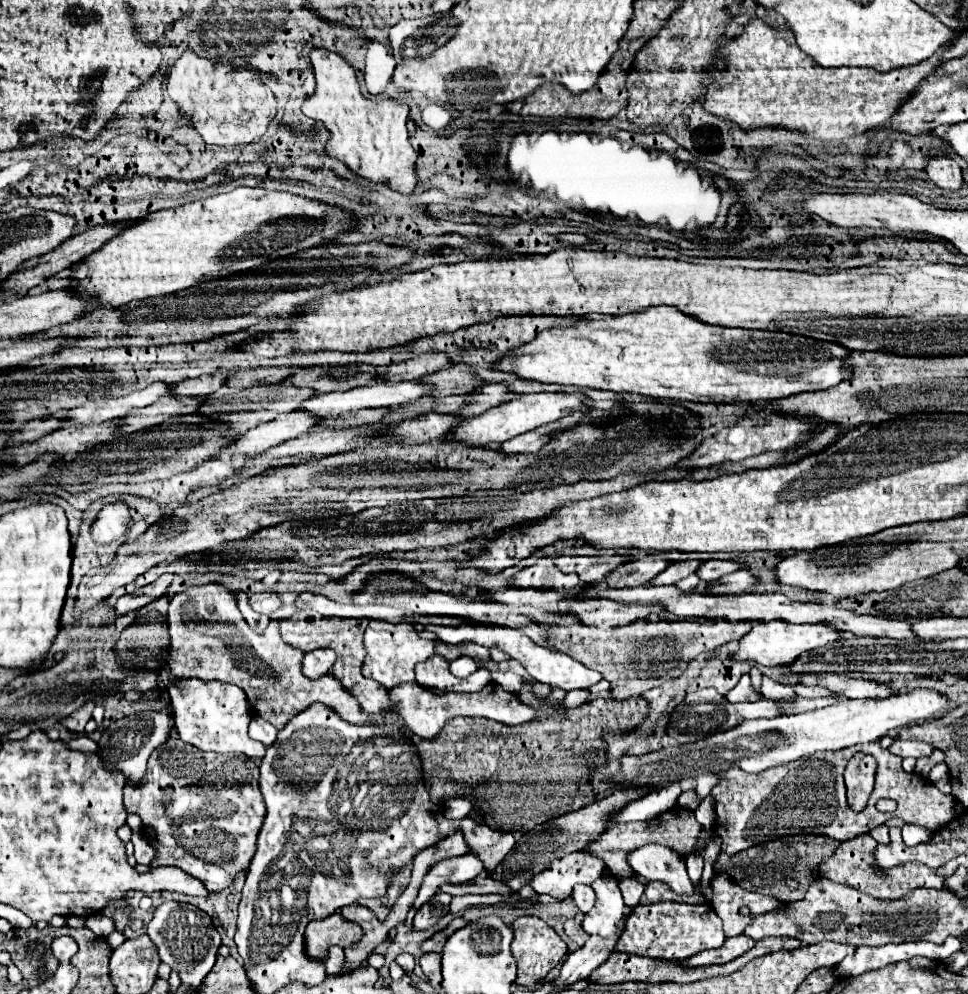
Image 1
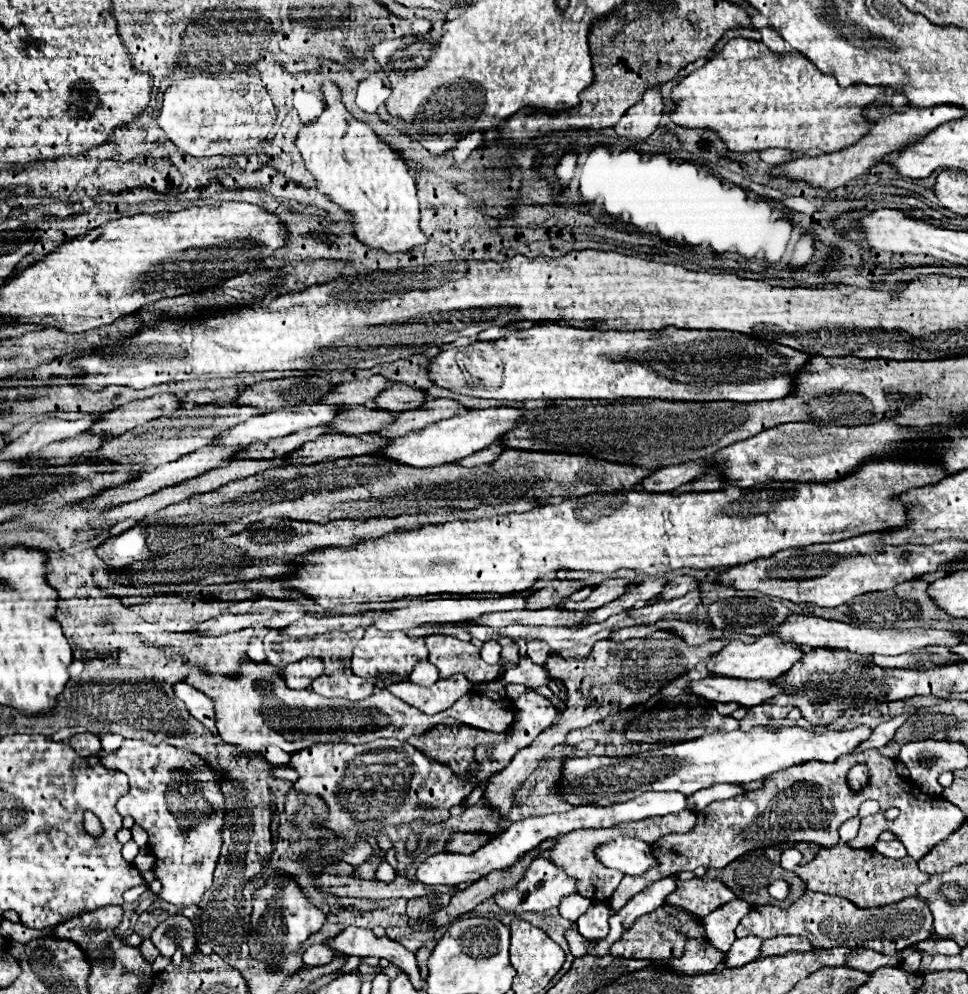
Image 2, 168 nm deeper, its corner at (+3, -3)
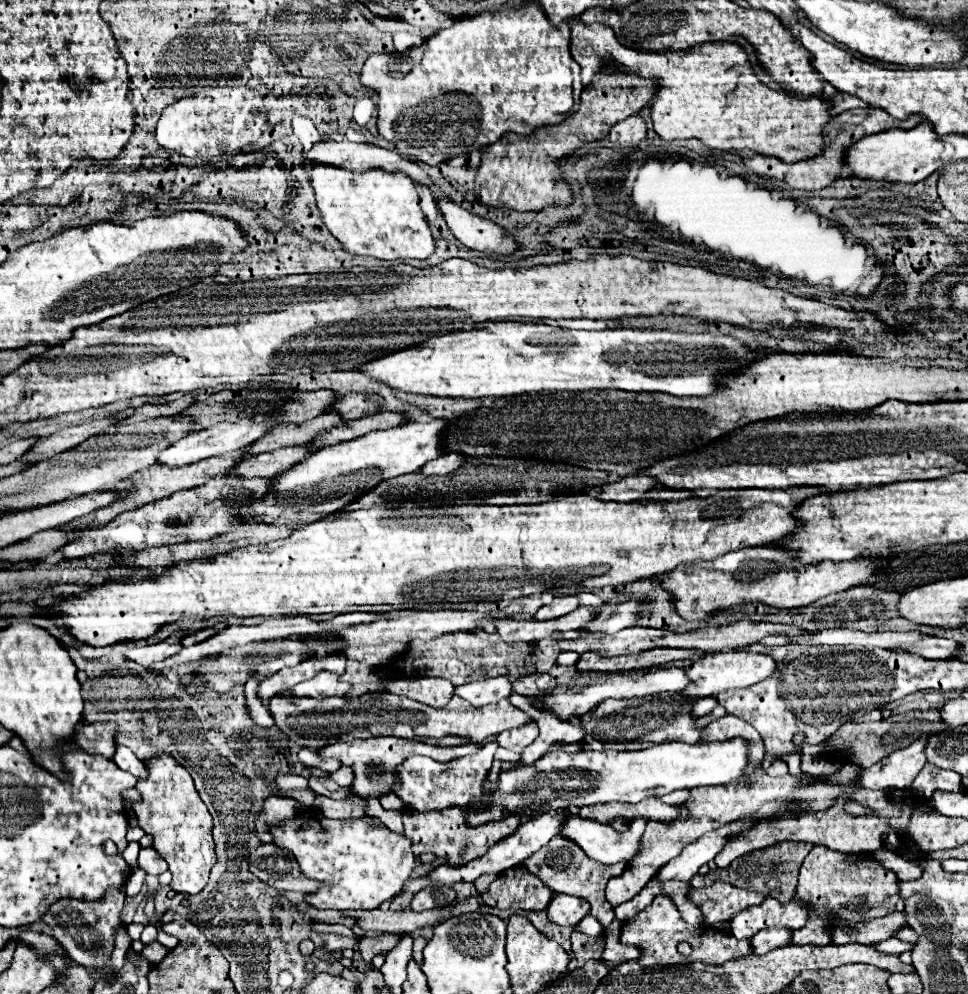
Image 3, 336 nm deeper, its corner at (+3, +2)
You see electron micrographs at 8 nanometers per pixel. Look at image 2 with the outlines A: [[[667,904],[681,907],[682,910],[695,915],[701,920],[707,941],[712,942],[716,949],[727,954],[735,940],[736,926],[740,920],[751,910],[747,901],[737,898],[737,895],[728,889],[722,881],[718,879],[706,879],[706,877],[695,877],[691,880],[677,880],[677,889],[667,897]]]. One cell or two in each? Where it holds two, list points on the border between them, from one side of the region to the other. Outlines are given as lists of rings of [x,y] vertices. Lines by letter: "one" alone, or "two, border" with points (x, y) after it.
A: two, border (737, 898), (715, 908), (701, 920)

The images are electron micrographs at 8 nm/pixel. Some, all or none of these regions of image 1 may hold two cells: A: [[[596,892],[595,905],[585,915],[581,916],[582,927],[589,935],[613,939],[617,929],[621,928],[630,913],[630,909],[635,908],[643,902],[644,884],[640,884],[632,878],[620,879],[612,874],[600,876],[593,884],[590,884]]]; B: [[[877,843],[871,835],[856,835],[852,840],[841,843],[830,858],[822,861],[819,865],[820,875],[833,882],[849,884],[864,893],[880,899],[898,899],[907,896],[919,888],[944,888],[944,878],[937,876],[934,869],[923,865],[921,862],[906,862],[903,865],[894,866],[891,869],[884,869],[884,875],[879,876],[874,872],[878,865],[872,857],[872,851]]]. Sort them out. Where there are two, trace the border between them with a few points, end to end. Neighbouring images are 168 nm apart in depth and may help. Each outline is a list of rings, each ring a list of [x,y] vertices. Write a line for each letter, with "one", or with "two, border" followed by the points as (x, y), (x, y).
A: two, border (620, 879), (618, 888), (622, 900), (630, 908)
B: one

